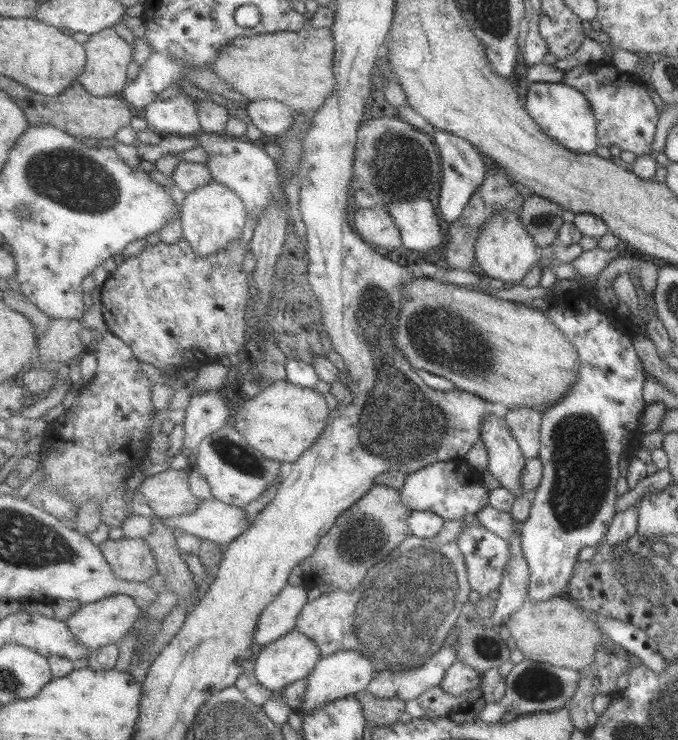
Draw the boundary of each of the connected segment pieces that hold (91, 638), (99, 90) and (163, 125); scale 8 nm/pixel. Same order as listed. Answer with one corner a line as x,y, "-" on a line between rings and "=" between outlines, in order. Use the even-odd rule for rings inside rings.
127,594
111,595
97,602
84,604
70,619
66,620
66,623
76,640
83,642
90,650
95,650
105,644
120,645
123,638
133,630
142,610
143,608
132,596
=
113,27
103,29
101,32
89,36
84,43
88,58
84,74
78,79
80,83
97,97
120,96
124,88
130,83
127,80
127,68
133,60
133,48
127,44
125,38
121,38
=
187,95
153,101
143,115
150,128
164,135
195,136
203,131
196,99

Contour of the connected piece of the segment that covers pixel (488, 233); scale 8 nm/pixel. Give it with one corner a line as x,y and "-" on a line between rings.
497,211
491,219
486,220
482,230
476,236
476,264
487,276
507,284
519,284
527,270
540,258
539,250
534,240
523,228
519,216
507,211

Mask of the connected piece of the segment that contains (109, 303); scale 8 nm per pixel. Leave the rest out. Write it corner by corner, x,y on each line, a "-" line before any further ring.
181,237
177,244
169,244
162,240
153,246
147,244
138,255
127,257
122,263
118,264
114,273
107,276
101,287
102,312
108,330
115,333
121,340
129,343
139,361
152,364
169,375
173,372
181,372
190,377
202,366
215,362
222,356
239,353
245,346
245,338
247,338
247,320
245,320
247,308
249,308
249,305
253,306
254,300
253,274
243,271
243,262
245,262
247,251
245,242
241,238
232,240
224,249
218,250
212,255
197,254
192,244
185,237

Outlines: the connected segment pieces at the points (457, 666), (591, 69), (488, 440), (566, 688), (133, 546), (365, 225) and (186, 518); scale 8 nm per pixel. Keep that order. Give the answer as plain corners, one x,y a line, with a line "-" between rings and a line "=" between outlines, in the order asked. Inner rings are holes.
455,661
441,677
439,689
447,695
455,697
475,691
480,686
481,673
470,666
=
608,59
595,62
577,62
571,70
563,71
559,83
578,90
589,103
595,121
597,142
601,146
616,146
636,156
649,154
653,141
657,108
648,95
647,86
636,74
614,69
=
500,410
489,413
481,422
480,440
487,451
487,469
497,479
501,488
517,498
523,494
519,476
523,472
526,459
522,456
517,442
513,440
509,428
505,426
=
524,658
513,665
504,679
506,690
503,698
499,698
497,702
486,702
482,710
476,714
479,721
497,722
507,711
522,715
537,711
552,711
569,705
577,690
578,671
=
121,536
118,540
107,539
99,546
119,578
145,583
160,573
157,559
151,547
145,543
145,538
=
381,204
369,209
357,209
354,213
354,225
356,231
363,237
363,240
369,244
377,244
379,248
404,249
404,242
399,227
395,224
393,217
389,215
389,211
=
215,498
203,501
194,513
169,517
163,522
221,546
228,546
240,538
252,523
241,506
233,506

